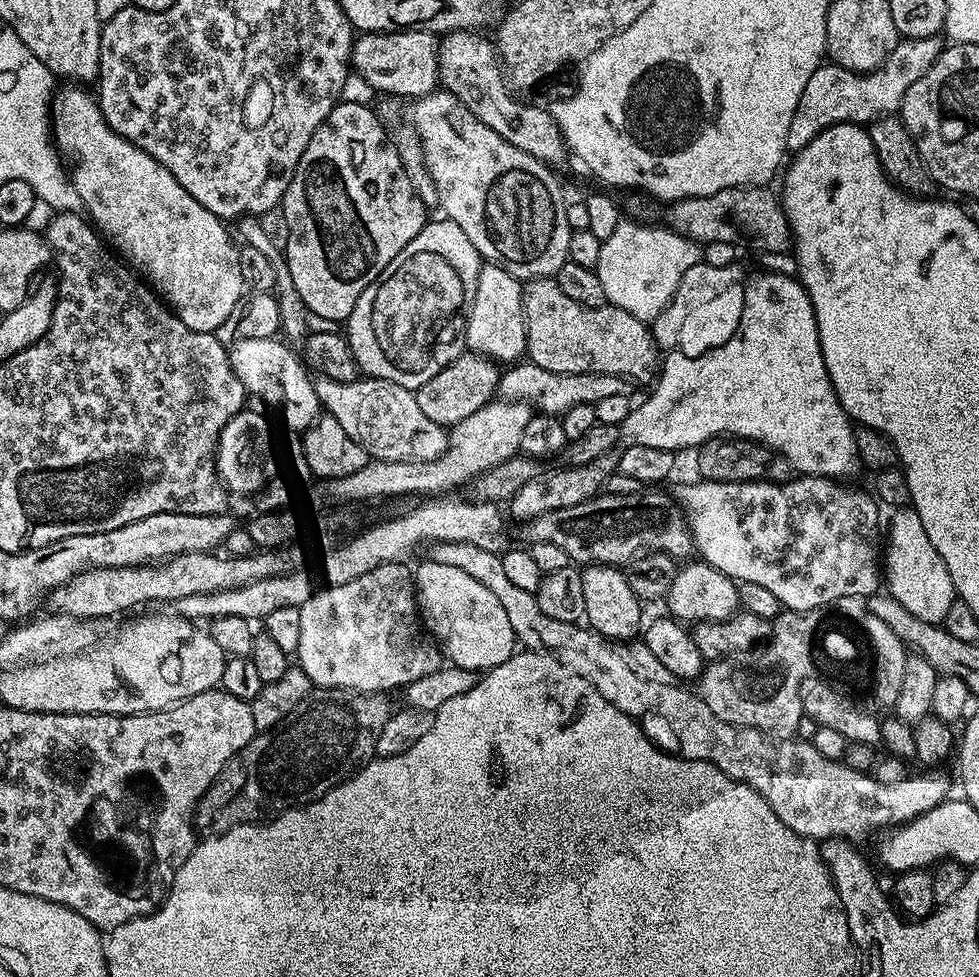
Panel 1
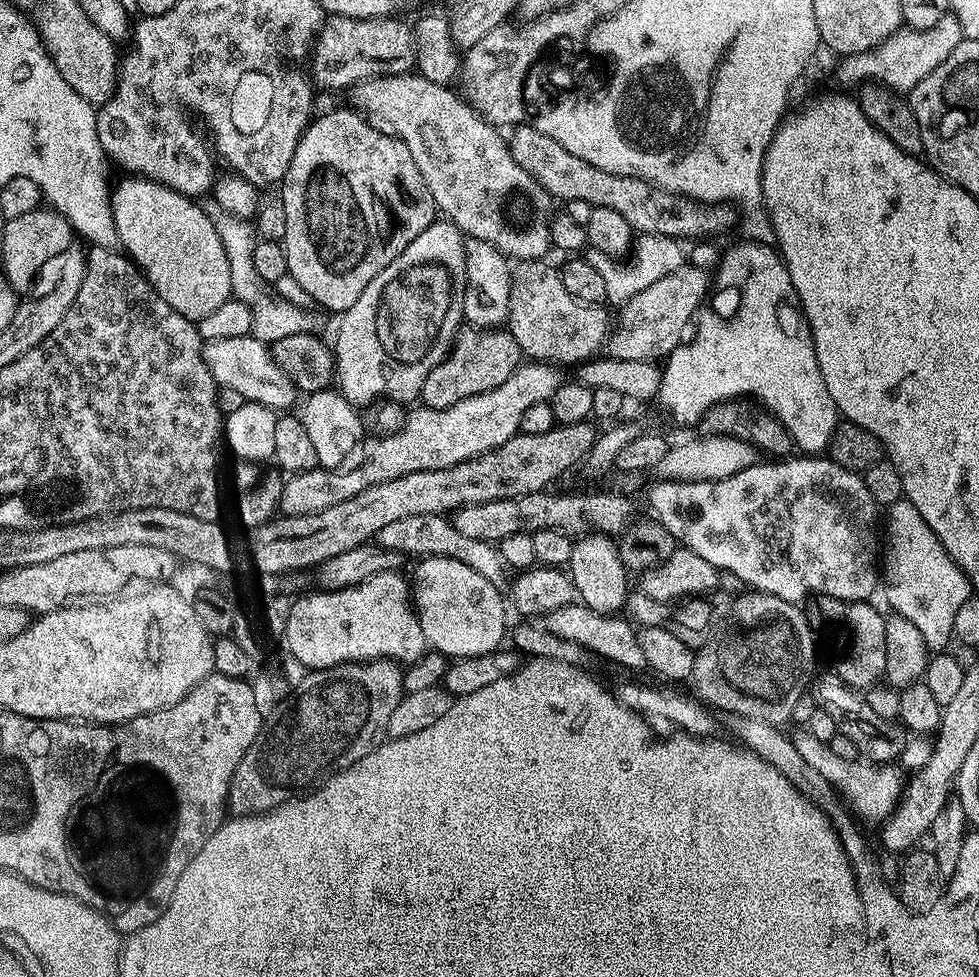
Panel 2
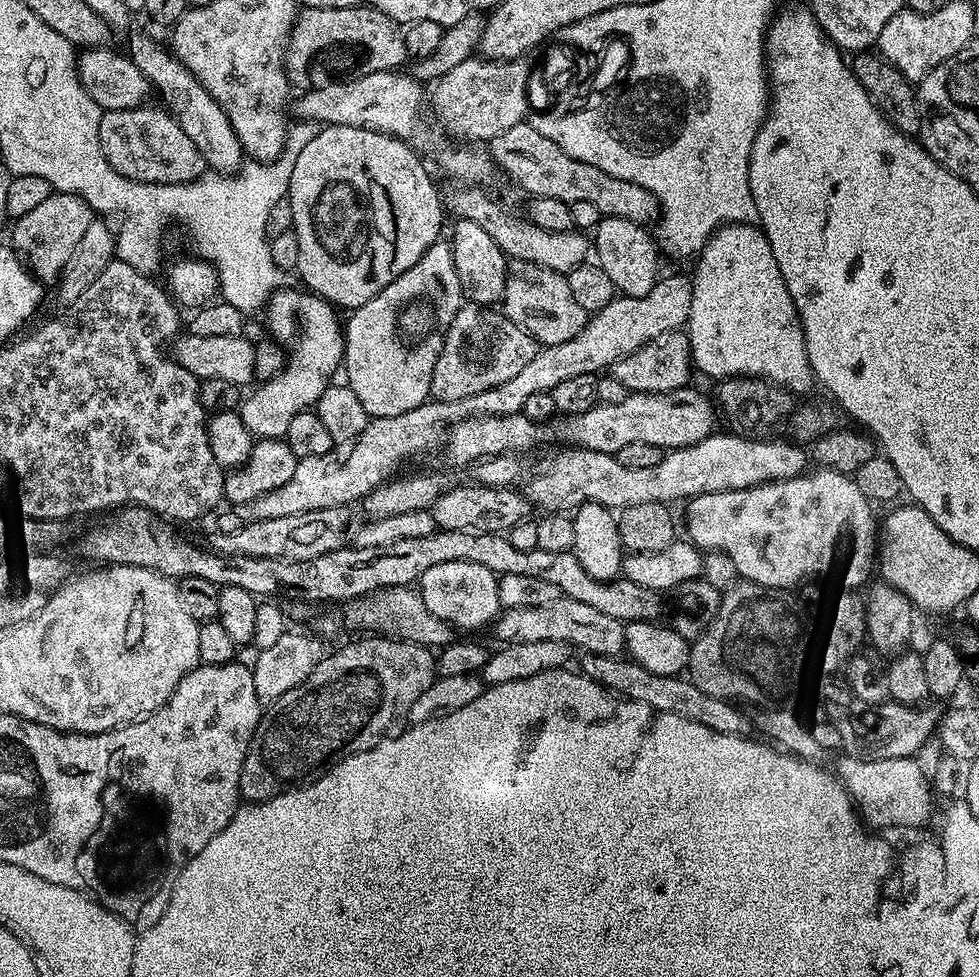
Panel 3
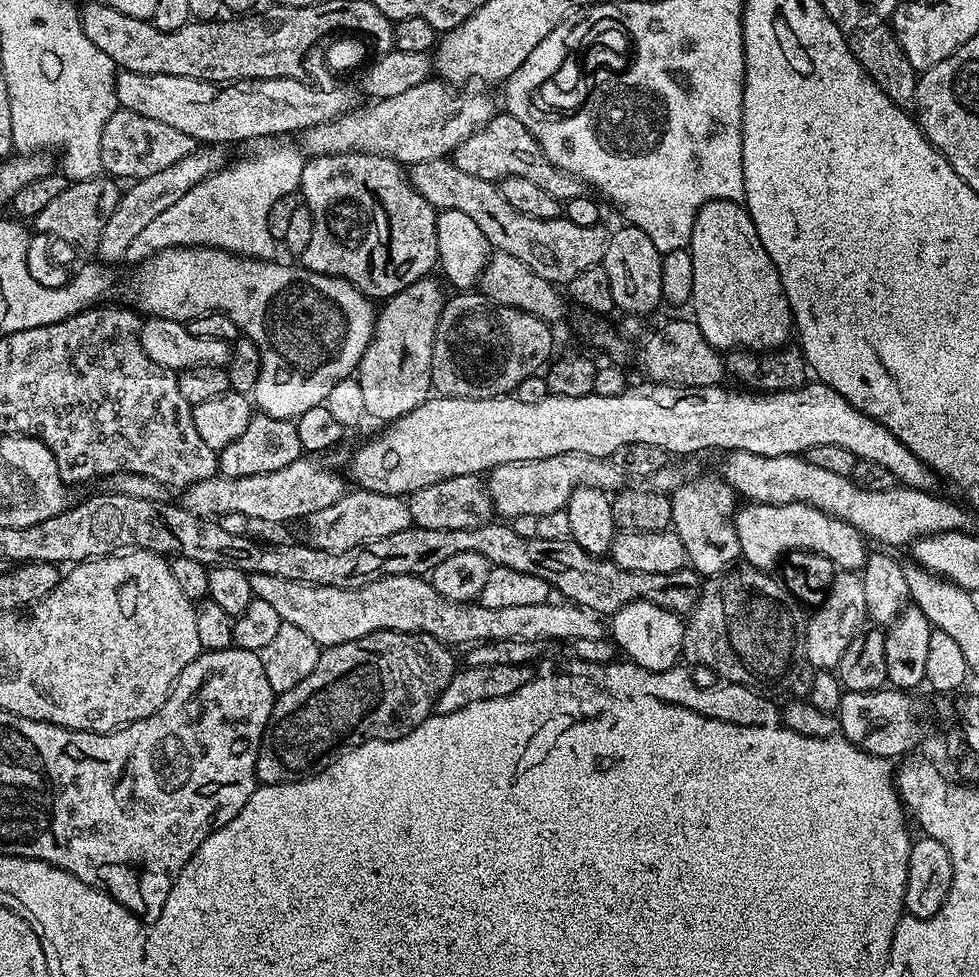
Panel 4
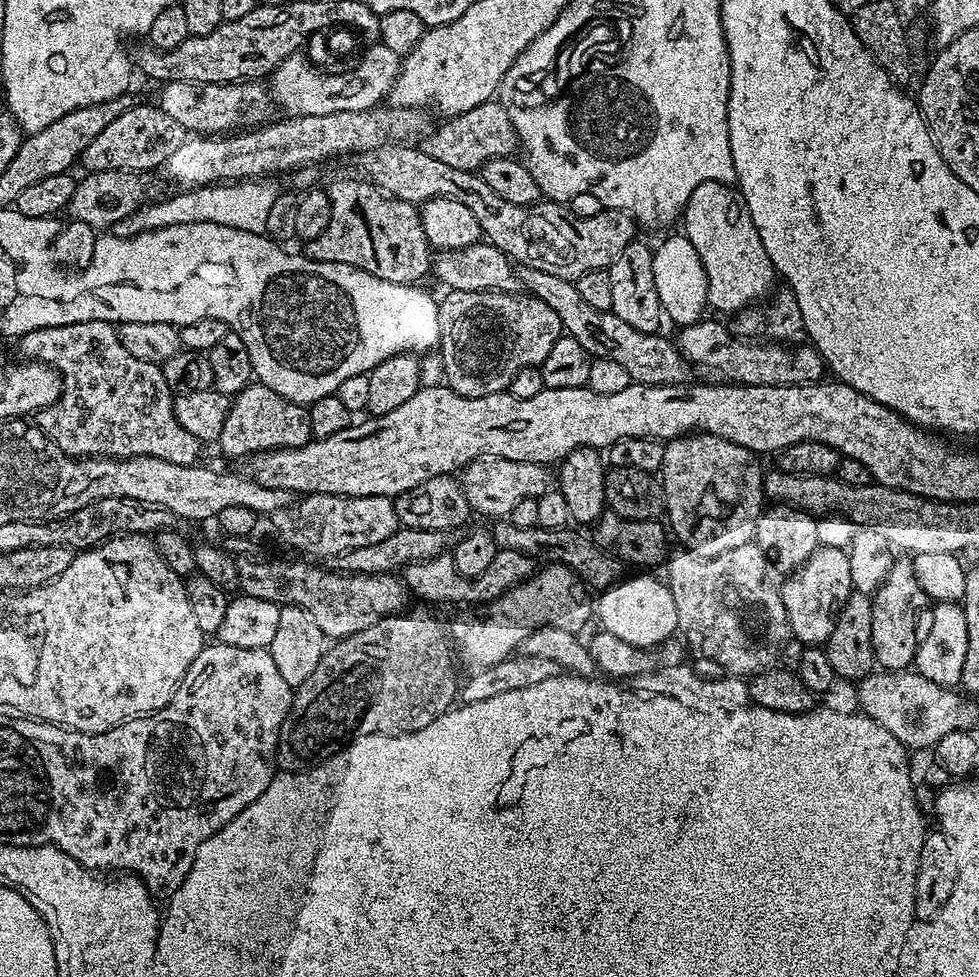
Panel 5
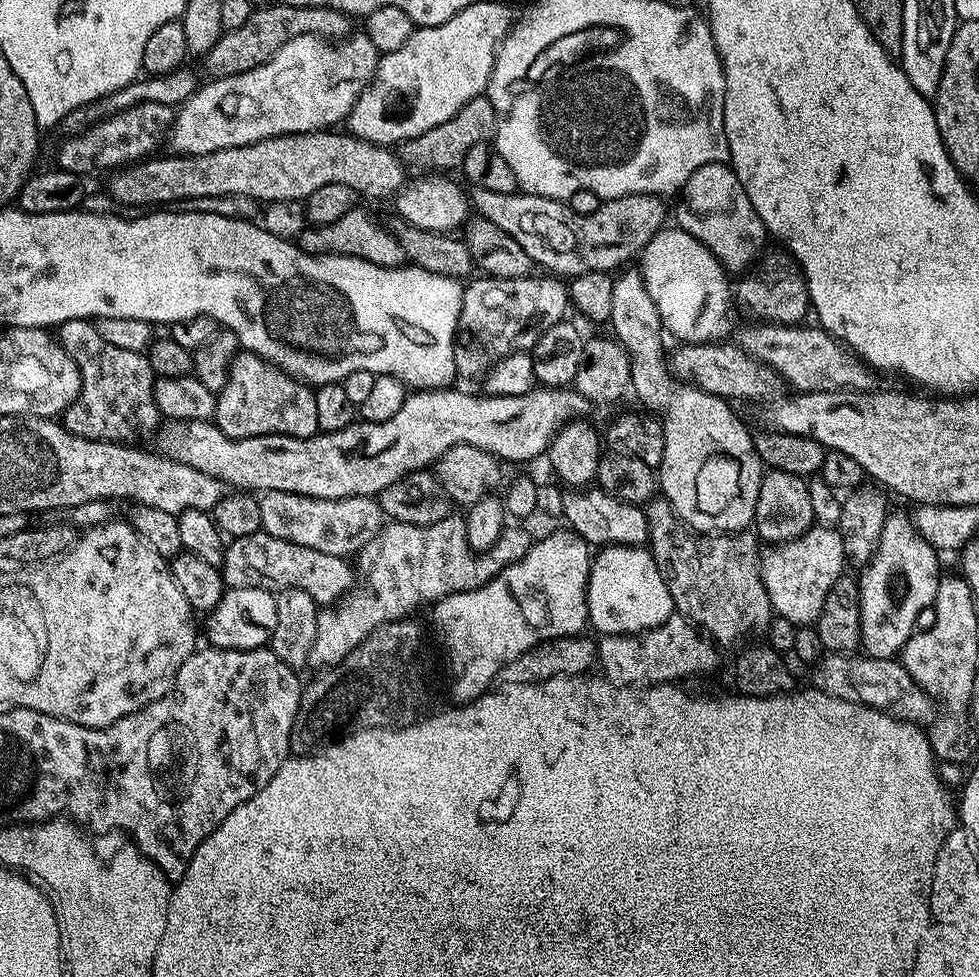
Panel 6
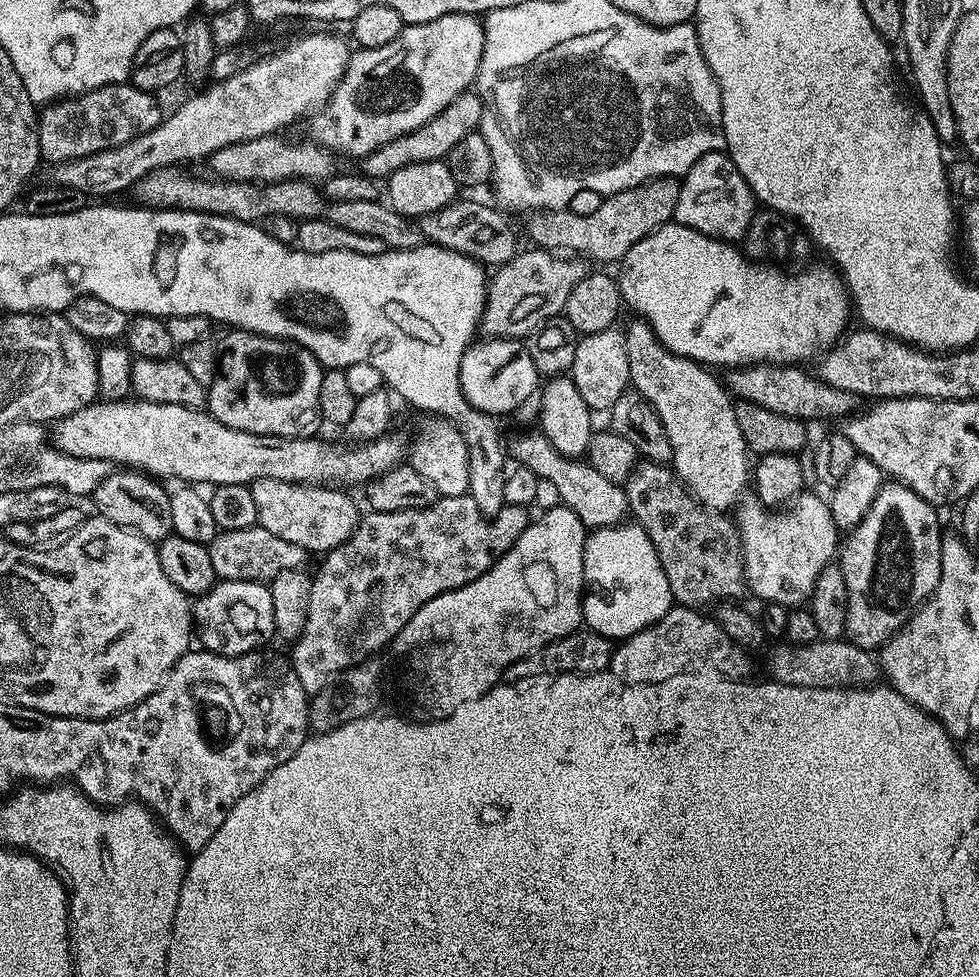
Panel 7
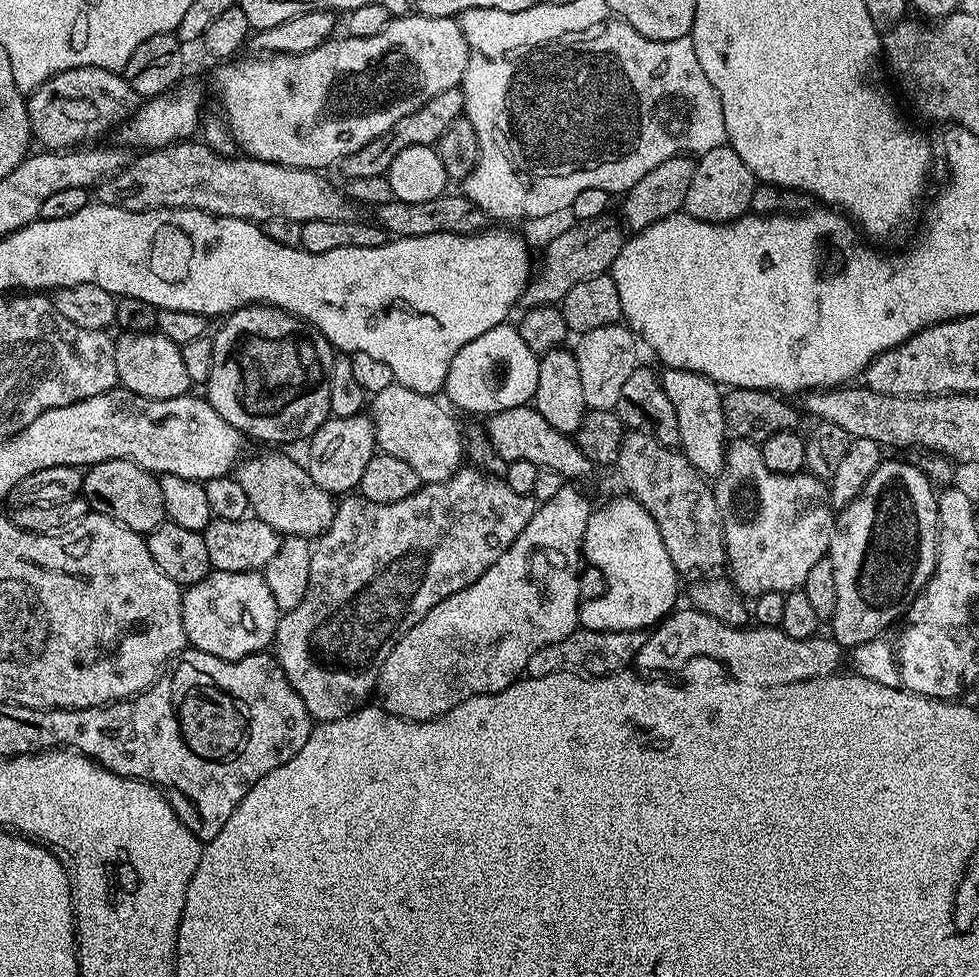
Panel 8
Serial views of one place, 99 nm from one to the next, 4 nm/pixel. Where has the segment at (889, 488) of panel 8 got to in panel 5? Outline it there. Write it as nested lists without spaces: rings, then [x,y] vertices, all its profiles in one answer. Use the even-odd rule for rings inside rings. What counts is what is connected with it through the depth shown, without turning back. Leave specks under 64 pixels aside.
[[[908,558],[900,559],[897,559],[895,563],[893,563],[886,582],[884,582],[871,597],[873,604],[873,654],[875,656],[875,663],[879,665],[881,669],[890,672],[902,672],[913,667],[918,643],[916,623],[920,620],[920,611],[922,611],[924,607],[927,609],[930,604],[928,595],[923,592],[922,586],[919,585],[918,578],[915,577],[913,561]]]

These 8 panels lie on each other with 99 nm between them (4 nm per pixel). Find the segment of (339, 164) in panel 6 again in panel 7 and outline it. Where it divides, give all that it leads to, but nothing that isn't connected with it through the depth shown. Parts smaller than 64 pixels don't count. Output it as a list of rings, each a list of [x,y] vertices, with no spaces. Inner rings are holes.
[[[273,134],[226,146],[207,157],[207,171],[217,180],[233,180],[247,184],[277,184],[283,180],[324,182],[336,175],[337,157],[331,150],[307,139],[283,140],[282,137],[283,135]]]

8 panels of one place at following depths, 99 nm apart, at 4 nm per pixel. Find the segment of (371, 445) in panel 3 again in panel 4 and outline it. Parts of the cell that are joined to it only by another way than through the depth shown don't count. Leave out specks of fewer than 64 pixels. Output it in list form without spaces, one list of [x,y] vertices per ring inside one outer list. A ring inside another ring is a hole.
[[[302,456],[292,462],[290,466],[283,467],[282,470],[272,471],[270,474],[252,474],[250,478],[231,480],[219,474],[211,476],[208,480],[193,484],[183,493],[183,507],[189,508],[195,516],[219,518],[233,512],[234,514],[246,514],[249,521],[261,520],[264,524],[278,524],[298,518],[300,520],[307,519],[310,514],[318,513],[319,510],[324,510],[327,506],[332,506],[334,502],[338,502],[348,490],[348,485],[345,484],[343,478],[318,460],[321,459]]]

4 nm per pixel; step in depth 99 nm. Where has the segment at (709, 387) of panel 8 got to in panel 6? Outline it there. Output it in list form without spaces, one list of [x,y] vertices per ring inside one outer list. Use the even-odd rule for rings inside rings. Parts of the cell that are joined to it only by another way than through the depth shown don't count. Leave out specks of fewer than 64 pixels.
[[[625,267],[619,275],[614,279],[613,302],[607,323],[612,327],[611,335],[628,351],[628,358],[632,361],[631,391],[634,396],[636,392],[637,398],[648,407],[645,409],[662,417],[666,447],[662,450],[662,462],[658,469],[658,488],[663,499],[670,502],[681,524],[697,534],[735,534],[751,529],[759,486],[766,473],[764,464],[758,458],[753,433],[748,433],[747,426],[736,417],[732,409],[735,407],[729,401],[695,388],[693,384],[685,384],[670,374],[666,367],[666,348],[664,352],[666,329],[658,314],[658,306],[654,306],[654,298],[650,298],[646,290],[639,267]]]

